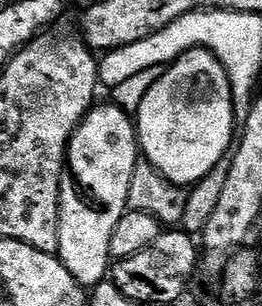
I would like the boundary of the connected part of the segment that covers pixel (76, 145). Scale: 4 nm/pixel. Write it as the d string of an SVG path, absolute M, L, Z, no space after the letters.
M94 105L86 114L69 141L67 173L61 180L61 227L59 228L59 255L62 264L75 276L80 286L92 288L106 281L111 270L111 232L115 224L129 209L127 196L131 192L131 180L139 161L139 143L134 119L117 106Z

